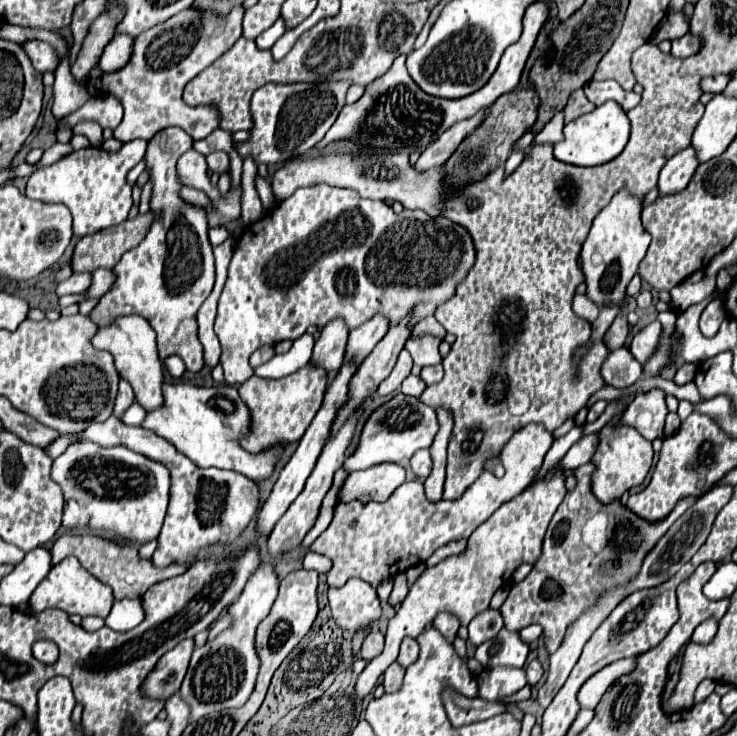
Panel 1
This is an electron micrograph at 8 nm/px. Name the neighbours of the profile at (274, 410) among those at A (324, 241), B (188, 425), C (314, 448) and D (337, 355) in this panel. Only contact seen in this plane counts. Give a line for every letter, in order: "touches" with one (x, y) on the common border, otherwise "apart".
A: touches (246, 380)
B: touches (248, 430)
C: touches (317, 411)
D: touches (320, 365)

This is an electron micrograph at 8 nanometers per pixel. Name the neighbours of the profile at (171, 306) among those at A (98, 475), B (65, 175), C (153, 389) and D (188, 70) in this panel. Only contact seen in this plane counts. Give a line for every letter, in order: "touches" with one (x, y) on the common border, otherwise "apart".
A: apart
B: touches (146, 149)
C: touches (149, 326)
D: touches (169, 127)

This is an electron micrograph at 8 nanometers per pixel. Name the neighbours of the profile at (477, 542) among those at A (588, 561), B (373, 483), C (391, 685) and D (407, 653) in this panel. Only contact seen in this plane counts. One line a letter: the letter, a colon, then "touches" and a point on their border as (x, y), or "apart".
A: touches (548, 526)
B: apart
C: touches (389, 666)
D: touches (400, 645)

